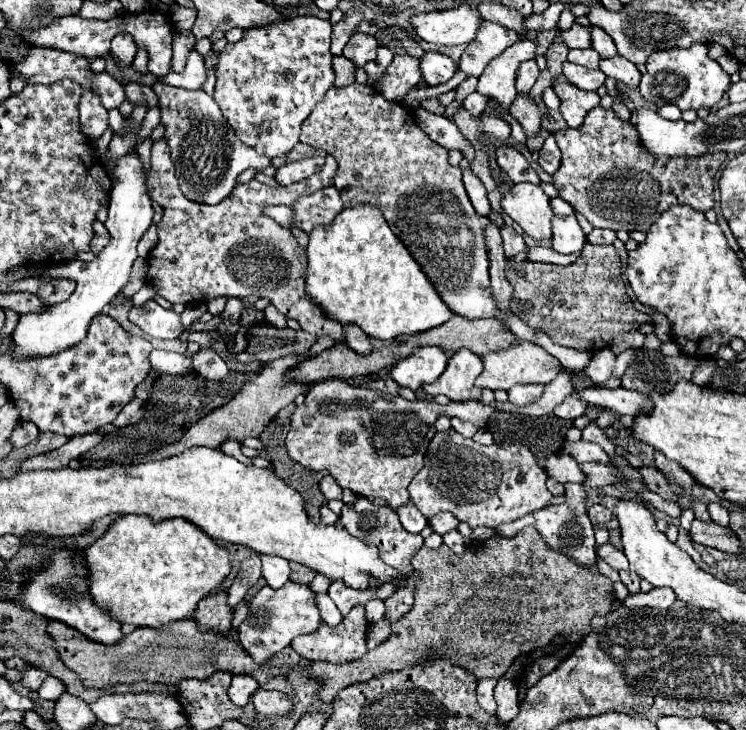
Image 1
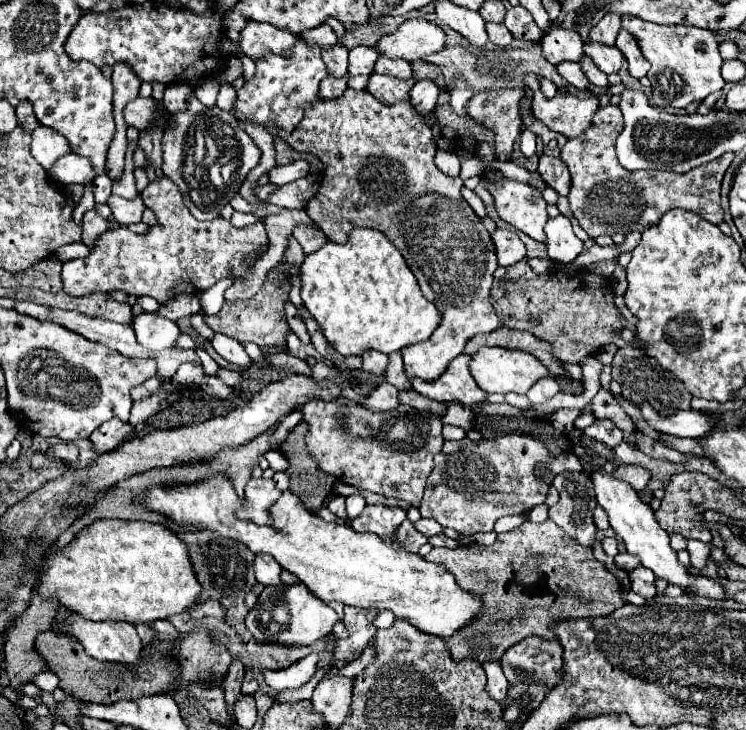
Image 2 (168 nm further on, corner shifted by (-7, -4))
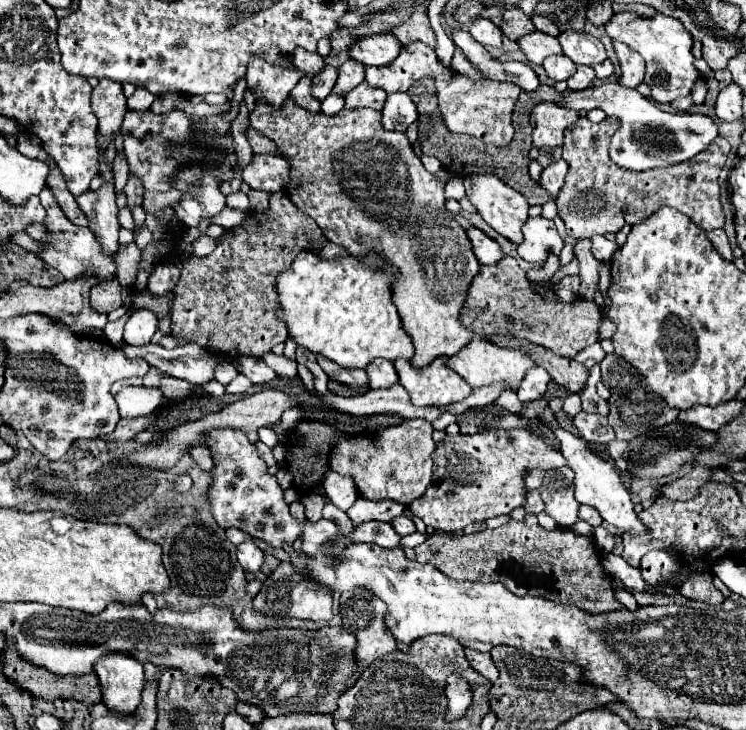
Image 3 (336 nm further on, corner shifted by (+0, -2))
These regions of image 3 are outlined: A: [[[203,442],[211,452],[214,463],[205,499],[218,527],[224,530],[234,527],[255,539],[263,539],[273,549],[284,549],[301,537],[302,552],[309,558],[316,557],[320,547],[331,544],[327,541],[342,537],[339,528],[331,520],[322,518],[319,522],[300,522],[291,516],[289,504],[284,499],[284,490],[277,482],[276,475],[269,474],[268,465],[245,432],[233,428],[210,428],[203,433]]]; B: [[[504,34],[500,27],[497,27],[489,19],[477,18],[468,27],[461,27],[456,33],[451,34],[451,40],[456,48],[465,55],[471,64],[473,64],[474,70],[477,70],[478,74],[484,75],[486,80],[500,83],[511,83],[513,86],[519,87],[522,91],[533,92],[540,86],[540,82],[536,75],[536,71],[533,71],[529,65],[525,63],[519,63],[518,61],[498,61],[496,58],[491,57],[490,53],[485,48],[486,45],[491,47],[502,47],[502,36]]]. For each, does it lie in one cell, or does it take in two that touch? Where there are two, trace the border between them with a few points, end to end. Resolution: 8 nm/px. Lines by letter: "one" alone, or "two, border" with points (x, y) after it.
A: one
B: two, border (467, 27), (468, 32), (484, 46)

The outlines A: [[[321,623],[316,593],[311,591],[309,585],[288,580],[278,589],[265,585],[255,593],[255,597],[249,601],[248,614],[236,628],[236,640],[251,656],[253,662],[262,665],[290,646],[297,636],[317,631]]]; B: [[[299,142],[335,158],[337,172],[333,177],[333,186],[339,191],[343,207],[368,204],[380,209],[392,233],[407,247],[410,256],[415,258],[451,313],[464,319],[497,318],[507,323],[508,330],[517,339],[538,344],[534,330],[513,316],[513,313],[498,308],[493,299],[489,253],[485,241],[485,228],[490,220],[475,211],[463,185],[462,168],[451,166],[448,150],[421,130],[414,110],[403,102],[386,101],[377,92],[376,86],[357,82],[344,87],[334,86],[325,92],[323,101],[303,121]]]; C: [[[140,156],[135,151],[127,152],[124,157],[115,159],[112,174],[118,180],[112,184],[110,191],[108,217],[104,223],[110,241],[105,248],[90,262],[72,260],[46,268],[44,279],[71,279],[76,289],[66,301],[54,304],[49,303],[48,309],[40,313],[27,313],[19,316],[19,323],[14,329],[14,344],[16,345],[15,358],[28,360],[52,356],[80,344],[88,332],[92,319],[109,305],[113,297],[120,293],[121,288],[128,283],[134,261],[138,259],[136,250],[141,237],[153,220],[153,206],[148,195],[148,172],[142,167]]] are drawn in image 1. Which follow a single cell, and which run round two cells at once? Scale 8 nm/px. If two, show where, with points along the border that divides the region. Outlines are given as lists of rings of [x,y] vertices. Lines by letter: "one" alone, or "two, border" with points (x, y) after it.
A: one
B: one
C: one

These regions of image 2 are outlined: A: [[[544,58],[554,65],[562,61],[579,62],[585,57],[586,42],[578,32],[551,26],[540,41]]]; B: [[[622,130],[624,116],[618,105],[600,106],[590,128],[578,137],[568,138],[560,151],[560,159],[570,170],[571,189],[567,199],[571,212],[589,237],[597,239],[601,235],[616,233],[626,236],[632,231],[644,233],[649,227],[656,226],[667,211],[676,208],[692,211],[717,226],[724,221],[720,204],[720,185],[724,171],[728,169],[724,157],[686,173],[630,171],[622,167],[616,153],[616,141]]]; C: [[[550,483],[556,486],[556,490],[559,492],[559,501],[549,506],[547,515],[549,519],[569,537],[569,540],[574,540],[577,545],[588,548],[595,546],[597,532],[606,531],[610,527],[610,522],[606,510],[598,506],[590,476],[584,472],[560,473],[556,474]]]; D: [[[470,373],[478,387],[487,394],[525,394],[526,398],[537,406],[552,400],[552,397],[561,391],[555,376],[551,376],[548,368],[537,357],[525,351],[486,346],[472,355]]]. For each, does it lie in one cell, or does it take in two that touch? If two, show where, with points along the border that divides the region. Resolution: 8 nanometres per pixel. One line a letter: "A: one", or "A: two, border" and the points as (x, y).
A: one
B: one
C: two, border (597, 505), (592, 511), (592, 519), (599, 531)
D: two, border (550, 376), (540, 378), (524, 393)

